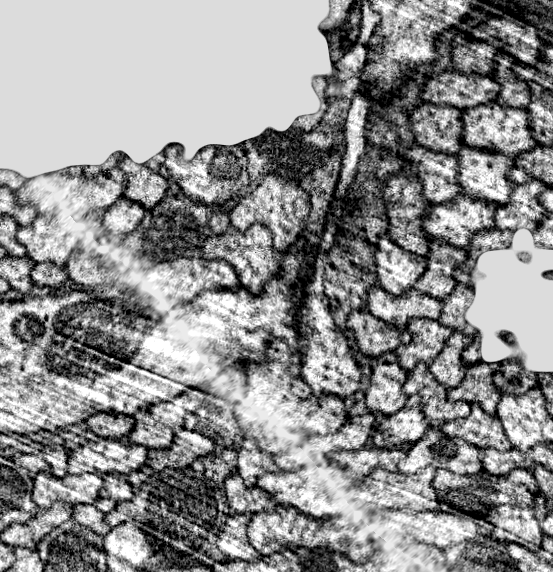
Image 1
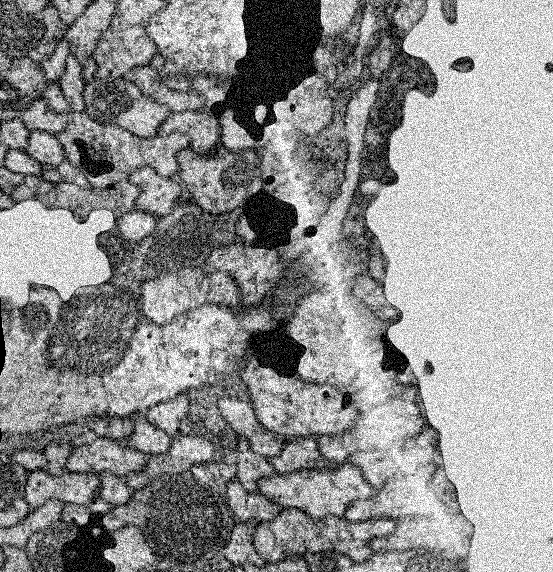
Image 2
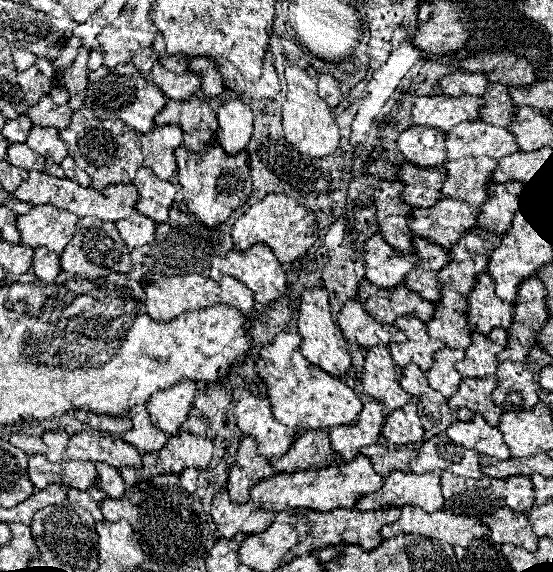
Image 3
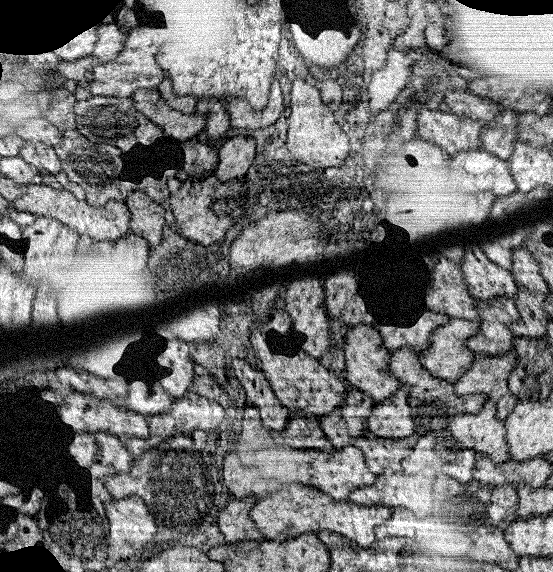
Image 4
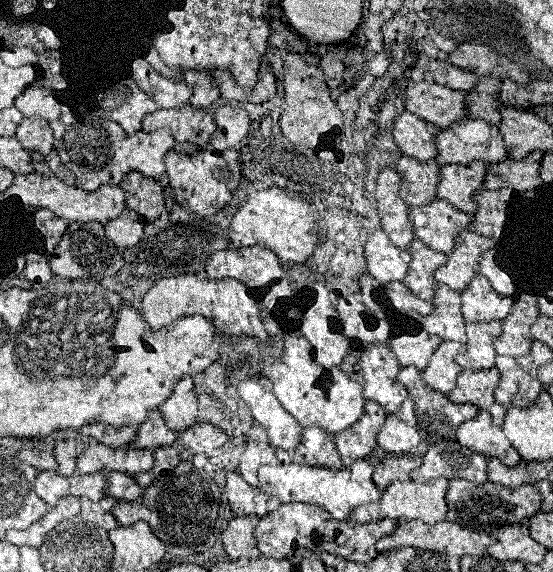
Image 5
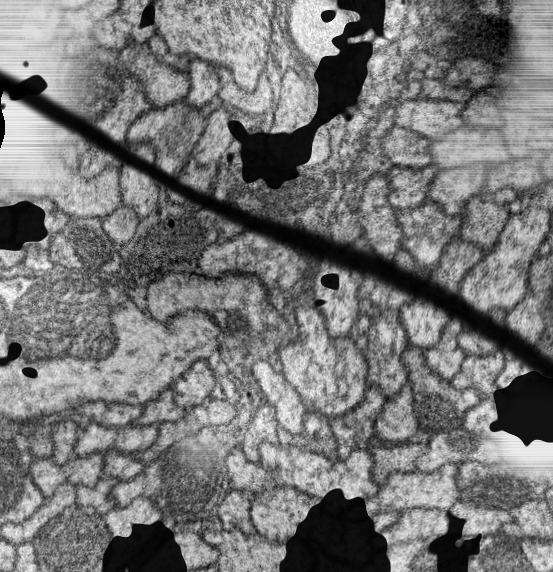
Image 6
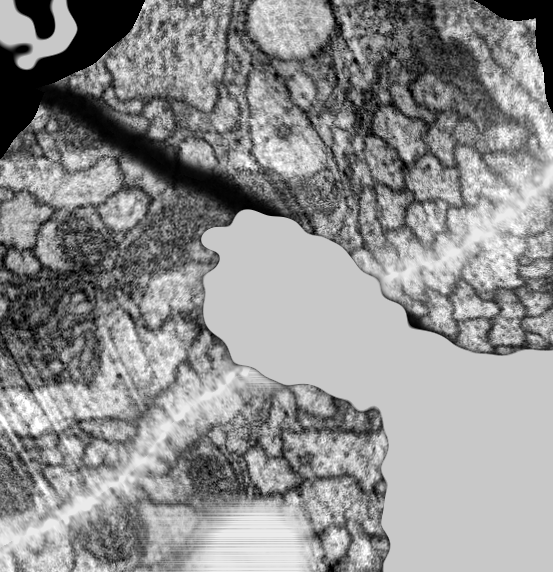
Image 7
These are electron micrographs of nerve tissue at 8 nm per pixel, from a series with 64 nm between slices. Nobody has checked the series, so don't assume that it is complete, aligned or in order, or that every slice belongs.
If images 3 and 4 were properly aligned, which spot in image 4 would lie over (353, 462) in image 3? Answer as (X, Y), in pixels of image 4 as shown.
(342, 452)

